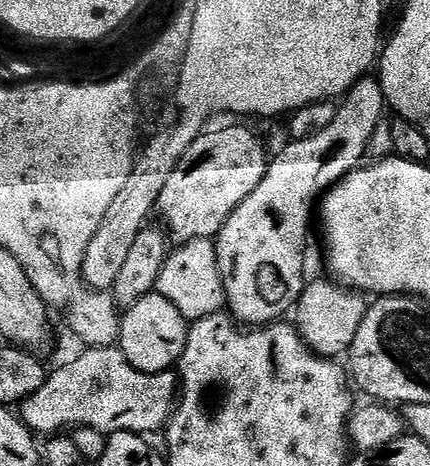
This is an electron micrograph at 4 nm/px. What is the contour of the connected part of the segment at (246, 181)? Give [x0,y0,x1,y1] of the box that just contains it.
[155,125,269,246]

